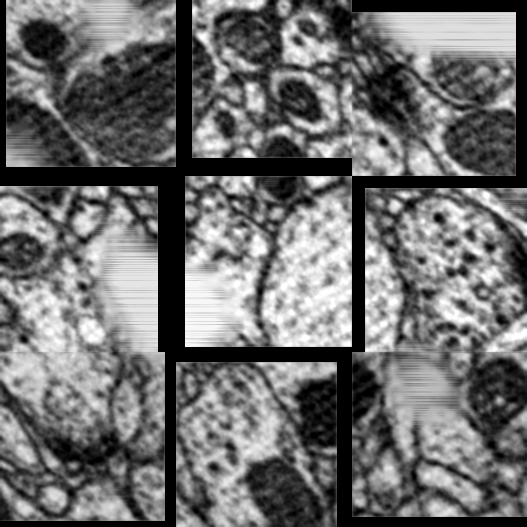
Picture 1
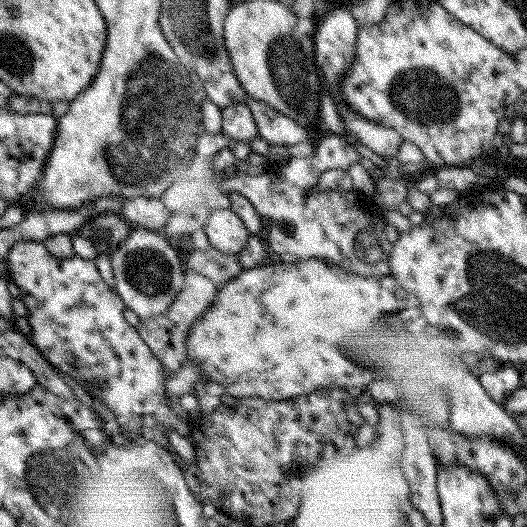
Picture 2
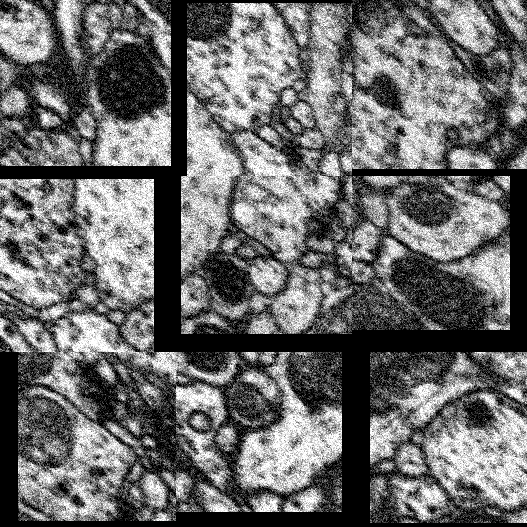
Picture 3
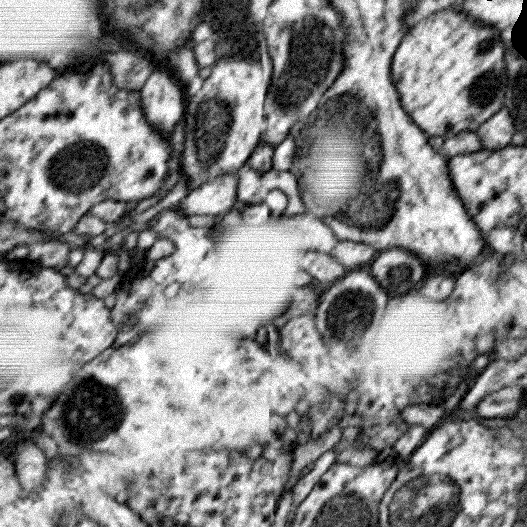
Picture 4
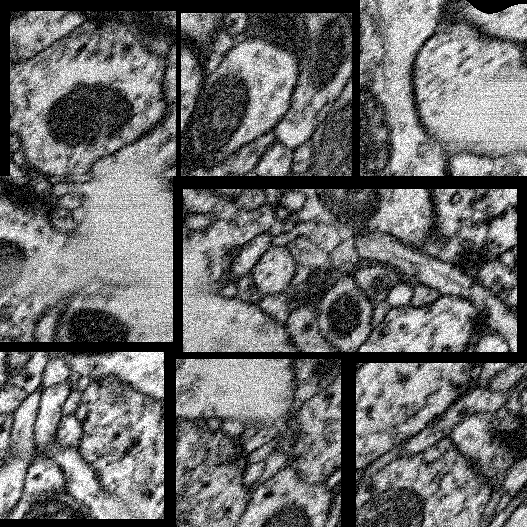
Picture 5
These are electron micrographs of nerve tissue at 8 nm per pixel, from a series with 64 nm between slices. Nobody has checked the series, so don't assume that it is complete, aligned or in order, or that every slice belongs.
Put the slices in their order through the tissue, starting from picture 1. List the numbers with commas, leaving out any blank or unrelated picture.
1, 3, 4, 2, 5

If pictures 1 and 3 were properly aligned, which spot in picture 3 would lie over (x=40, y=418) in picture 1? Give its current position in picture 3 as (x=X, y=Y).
(x=429, y=39)

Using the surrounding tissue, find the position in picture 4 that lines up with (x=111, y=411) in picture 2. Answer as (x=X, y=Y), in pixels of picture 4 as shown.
(x=402, y=445)

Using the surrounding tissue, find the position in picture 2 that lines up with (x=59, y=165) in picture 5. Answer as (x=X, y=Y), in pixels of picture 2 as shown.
(x=455, y=151)

